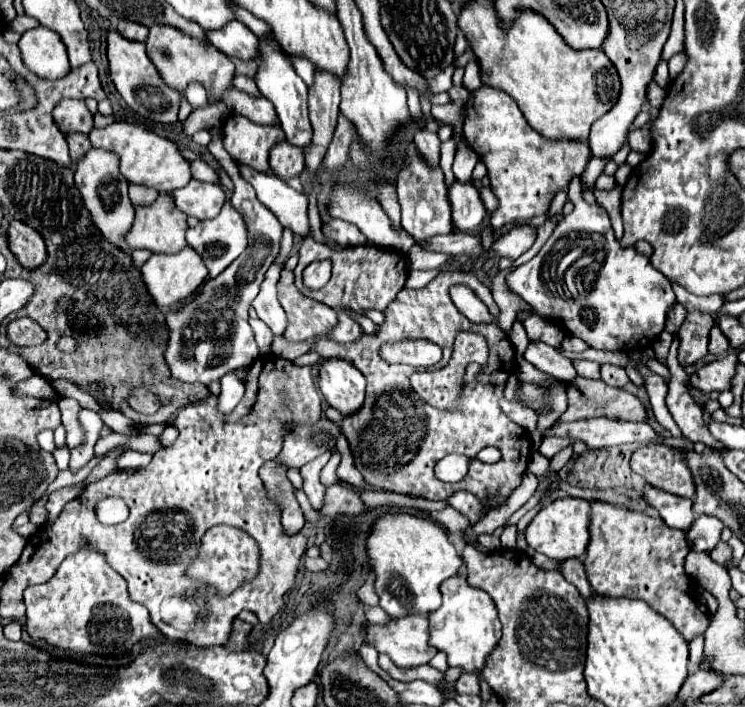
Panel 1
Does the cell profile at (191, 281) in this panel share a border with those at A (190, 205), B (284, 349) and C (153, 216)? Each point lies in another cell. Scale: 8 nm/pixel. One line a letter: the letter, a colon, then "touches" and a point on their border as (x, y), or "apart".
A: apart
B: apart
C: touches (170, 253)

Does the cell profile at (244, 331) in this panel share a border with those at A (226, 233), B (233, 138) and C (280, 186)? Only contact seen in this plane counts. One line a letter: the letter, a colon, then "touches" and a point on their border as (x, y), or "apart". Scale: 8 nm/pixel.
A: touches (246, 235)
B: touches (224, 146)
C: touches (257, 197)

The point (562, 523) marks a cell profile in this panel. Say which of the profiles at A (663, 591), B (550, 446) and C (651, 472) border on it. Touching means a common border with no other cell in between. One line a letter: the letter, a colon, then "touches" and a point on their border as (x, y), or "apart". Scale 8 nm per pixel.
A: touches (588, 530)
B: apart
C: apart

